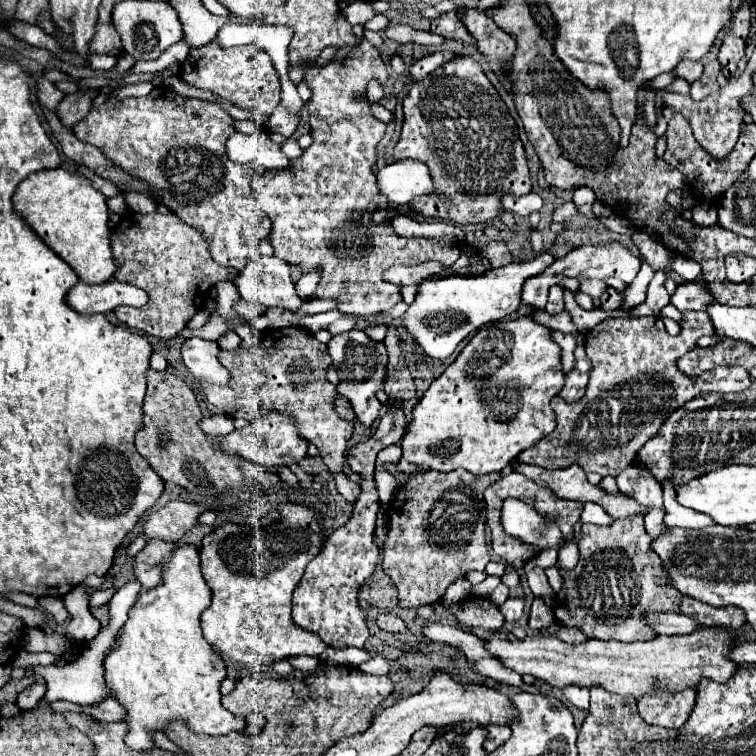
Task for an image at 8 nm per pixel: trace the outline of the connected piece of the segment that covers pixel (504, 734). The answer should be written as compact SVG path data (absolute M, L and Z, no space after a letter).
M486 725L484 729L488 731L486 743L484 743L484 747L486 747L488 753L492 753L494 749L498 749L498 747L500 747L504 741L508 741L508 737L512 735L512 731L510 731L508 725Z

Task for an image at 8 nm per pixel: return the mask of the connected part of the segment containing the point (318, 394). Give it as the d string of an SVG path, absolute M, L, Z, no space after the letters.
M294 329L294 335L280 337L276 345L268 349L260 347L240 353L220 351L218 359L230 371L230 383L228 385L202 383L208 403L220 407L230 417L244 417L248 421L260 419L262 415L266 417L270 411L288 413L294 419L298 433L302 433L304 439L318 447L324 463L334 473L338 493L346 501L354 503L360 491L356 489L356 483L348 481L346 475L342 473L344 463L342 457L346 451L346 441L352 435L352 425L342 421L334 411L336 387L326 381L326 369L332 363L326 345L316 341L310 333Z

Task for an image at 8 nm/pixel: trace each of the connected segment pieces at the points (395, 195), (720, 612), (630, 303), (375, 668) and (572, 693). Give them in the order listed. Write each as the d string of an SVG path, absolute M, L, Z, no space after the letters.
M396 161L378 171L378 187L396 205L406 205L418 195L434 195L428 167L420 161Z
M684 597L680 605L682 615L696 619L702 627L728 627L740 629L746 623L746 615L738 607L710 607L696 599Z
M641 261L640 271L632 283L622 291L623 303L621 309L631 308L640 305L646 299L647 288L654 277L654 269L646 262Z
M370 657L368 661L358 665L358 671L366 671L367 674L382 676L387 675L390 671L389 662L384 657Z
M569 685L563 689L565 699L573 706L588 711L590 706L590 692L588 688Z

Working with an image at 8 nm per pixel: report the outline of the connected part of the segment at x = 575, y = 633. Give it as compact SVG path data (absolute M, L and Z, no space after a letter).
M564 626L560 627L556 636L560 640L570 644L578 644L588 640L588 637L586 637L579 629Z

